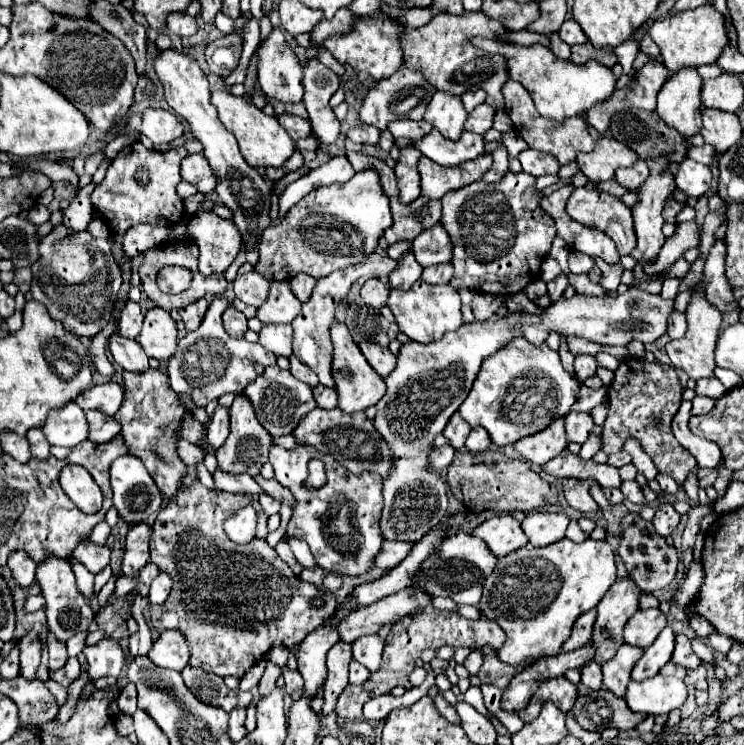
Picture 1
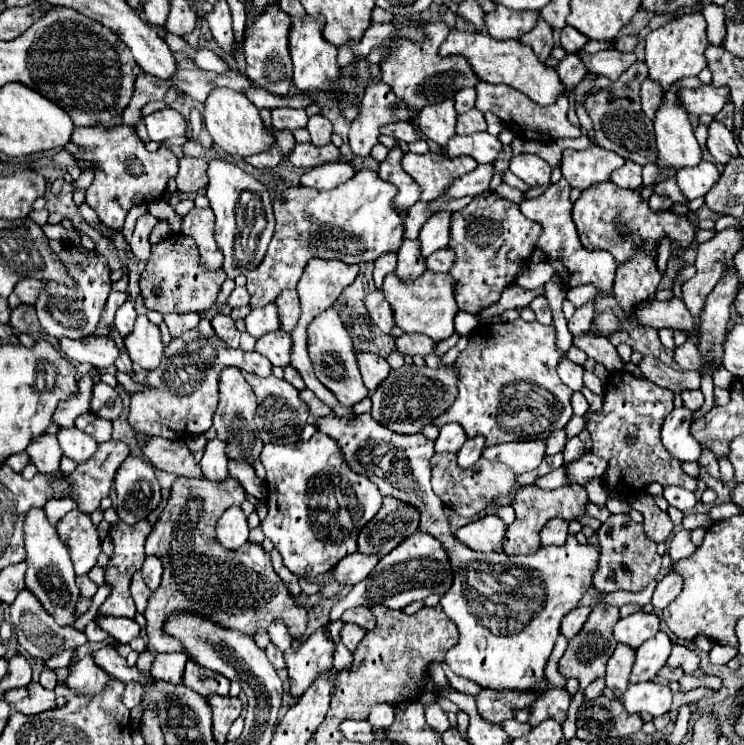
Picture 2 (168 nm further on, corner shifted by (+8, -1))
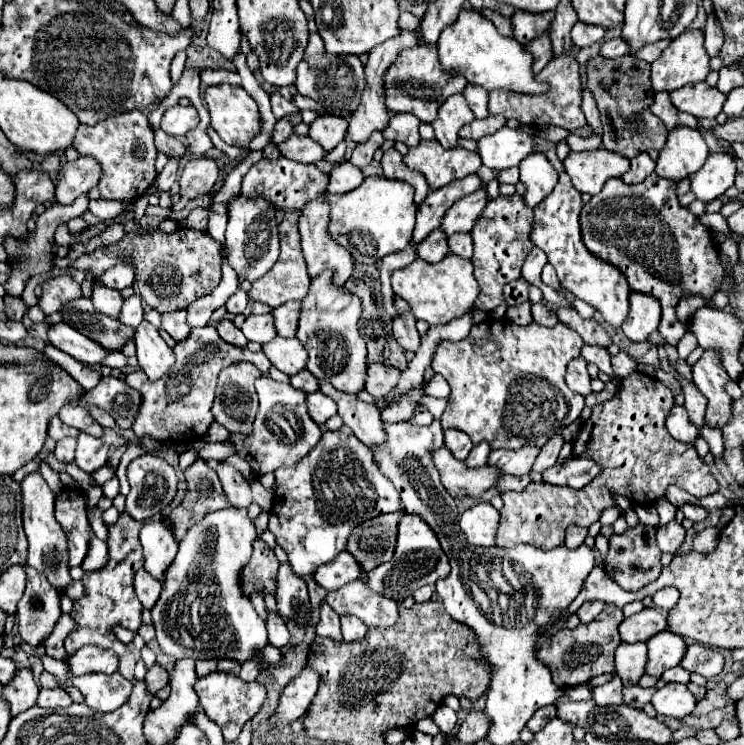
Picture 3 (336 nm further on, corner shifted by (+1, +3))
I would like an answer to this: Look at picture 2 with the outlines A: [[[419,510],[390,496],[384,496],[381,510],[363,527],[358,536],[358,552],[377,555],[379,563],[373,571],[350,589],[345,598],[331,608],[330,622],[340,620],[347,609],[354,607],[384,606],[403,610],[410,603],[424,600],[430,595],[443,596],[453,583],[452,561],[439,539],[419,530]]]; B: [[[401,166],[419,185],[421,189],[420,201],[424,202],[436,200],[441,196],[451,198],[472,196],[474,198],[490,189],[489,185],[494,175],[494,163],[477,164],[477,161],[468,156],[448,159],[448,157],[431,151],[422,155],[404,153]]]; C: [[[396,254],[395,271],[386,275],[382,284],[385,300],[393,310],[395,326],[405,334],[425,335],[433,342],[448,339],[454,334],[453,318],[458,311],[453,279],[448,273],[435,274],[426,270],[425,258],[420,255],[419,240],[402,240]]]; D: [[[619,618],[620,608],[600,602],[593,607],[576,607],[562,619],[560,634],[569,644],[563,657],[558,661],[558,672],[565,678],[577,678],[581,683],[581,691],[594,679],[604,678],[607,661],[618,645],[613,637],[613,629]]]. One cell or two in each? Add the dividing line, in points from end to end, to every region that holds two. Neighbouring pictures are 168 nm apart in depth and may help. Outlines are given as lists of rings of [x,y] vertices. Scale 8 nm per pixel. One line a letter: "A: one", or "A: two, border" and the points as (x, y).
A: two, border (418, 530), (415, 530), (393, 550), (390, 550), (380, 558)
B: two, border (478, 164), (475, 168), (459, 177), (443, 193), (444, 195)
C: two, border (426, 270), (413, 280), (400, 280), (394, 272)
D: two, border (592, 607), (578, 632), (568, 640)

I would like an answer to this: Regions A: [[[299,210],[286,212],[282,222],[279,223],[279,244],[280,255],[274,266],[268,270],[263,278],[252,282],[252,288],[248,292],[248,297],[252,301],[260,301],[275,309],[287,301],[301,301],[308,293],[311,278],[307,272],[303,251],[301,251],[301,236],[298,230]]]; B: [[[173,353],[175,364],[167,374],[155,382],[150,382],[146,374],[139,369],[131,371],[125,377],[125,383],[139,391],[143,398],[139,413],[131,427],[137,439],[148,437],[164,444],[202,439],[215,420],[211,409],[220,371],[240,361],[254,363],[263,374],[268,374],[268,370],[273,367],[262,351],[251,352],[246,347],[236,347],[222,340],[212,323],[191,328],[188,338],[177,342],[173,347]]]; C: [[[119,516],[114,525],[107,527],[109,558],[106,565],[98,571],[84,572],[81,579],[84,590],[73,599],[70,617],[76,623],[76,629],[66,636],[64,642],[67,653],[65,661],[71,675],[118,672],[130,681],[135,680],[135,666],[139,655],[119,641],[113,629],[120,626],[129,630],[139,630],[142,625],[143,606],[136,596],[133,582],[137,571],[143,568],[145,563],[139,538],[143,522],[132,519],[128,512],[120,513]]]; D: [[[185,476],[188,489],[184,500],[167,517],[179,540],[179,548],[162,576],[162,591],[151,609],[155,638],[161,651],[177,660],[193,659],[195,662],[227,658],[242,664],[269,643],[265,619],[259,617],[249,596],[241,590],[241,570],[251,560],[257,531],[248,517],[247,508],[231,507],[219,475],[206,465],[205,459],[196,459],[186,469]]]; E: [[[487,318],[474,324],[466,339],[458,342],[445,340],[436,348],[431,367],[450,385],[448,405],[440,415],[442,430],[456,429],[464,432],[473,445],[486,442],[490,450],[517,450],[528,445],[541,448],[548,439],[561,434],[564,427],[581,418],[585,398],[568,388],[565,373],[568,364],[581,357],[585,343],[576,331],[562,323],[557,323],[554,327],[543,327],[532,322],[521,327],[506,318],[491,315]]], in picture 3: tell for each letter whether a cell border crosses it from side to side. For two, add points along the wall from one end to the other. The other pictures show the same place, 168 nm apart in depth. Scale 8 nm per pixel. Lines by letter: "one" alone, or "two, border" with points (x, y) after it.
A: one
B: one
C: two, border (67, 656), (80, 646), (88, 644), (109, 648), (117, 657), (117, 671)
D: two, border (230, 506), (208, 512), (184, 532), (181, 540)
E: one

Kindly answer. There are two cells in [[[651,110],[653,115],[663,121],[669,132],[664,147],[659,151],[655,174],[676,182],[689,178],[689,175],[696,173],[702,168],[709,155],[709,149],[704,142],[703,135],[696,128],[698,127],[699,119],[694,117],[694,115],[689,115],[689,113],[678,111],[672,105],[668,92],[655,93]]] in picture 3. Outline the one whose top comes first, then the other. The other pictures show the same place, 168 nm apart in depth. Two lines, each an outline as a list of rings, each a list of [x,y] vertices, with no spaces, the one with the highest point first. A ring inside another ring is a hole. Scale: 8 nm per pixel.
[[[668,92],[655,93],[651,110],[653,115],[663,121],[668,132],[675,130],[676,127],[690,127],[691,129],[698,127],[699,119],[689,113],[678,111],[672,105]]]
[[[676,127],[670,131],[659,152],[655,174],[676,182],[699,171],[709,155],[703,135],[690,127]]]

